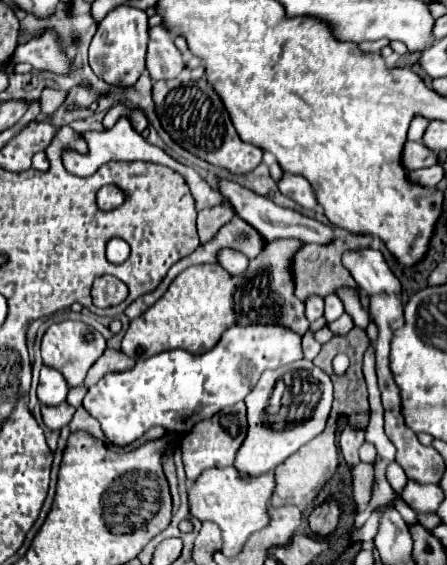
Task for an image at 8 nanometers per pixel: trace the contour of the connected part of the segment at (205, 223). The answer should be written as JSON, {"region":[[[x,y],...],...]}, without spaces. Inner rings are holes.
{"region":[[[216,206],[216,208],[208,208],[204,212],[198,214],[198,236],[200,236],[200,244],[208,242],[214,238],[212,232],[220,230],[224,224],[228,224],[234,218],[234,210],[232,206]]]}

